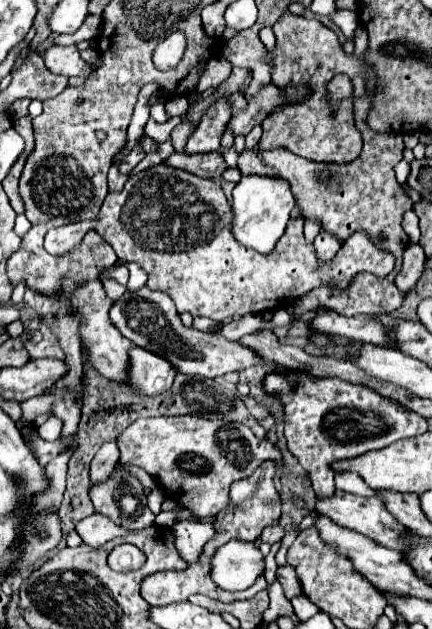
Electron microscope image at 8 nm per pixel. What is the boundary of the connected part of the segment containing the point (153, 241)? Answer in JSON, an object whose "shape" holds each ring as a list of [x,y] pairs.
{"shape":[[[167,164],[151,166],[143,172],[133,174],[123,190],[109,192],[103,200],[99,216],[91,220],[91,228],[103,236],[107,244],[115,250],[121,260],[139,262],[147,268],[149,282],[153,290],[169,294],[177,306],[177,312],[189,312],[193,316],[207,316],[215,322],[223,322],[229,316],[241,316],[247,312],[271,312],[293,304],[307,292],[319,286],[331,286],[337,290],[349,288],[351,280],[359,272],[371,272],[375,276],[387,276],[395,268],[395,258],[389,250],[375,246],[367,232],[351,234],[341,250],[329,262],[319,262],[315,248],[303,236],[303,220],[291,218],[285,234],[279,238],[277,246],[269,254],[259,254],[253,248],[239,244],[231,230],[233,208],[227,202],[225,192],[217,180],[199,178],[191,172],[171,168]]]}

